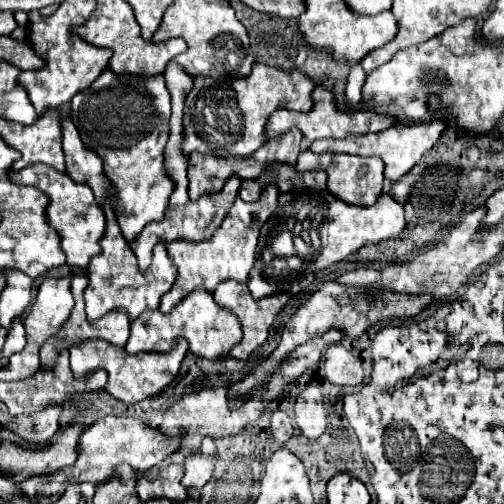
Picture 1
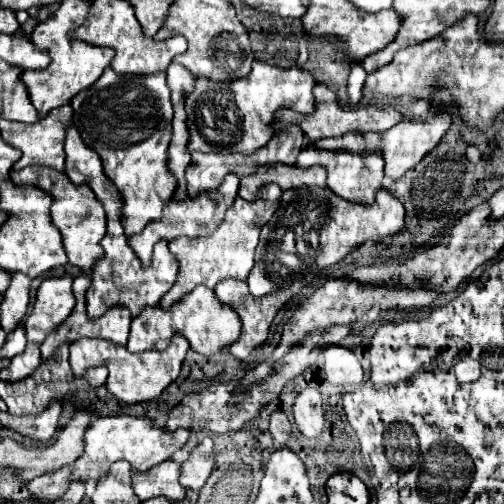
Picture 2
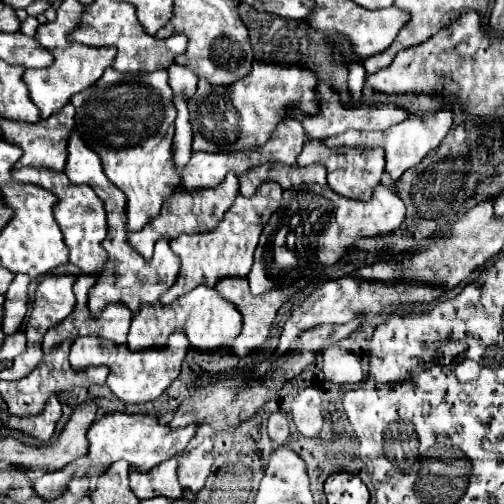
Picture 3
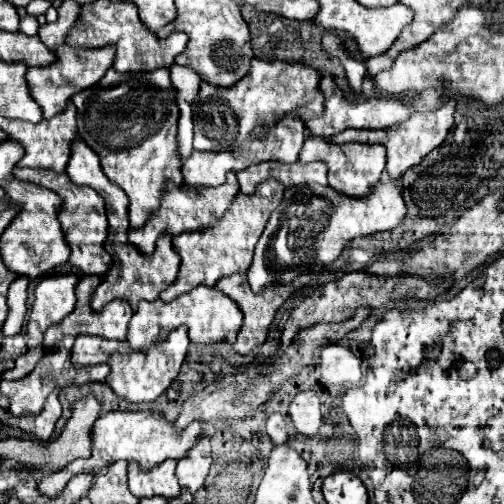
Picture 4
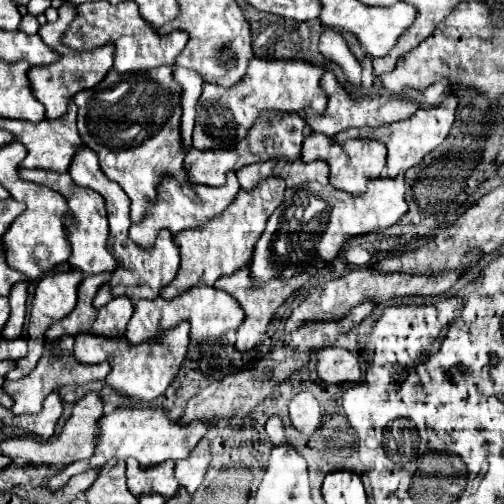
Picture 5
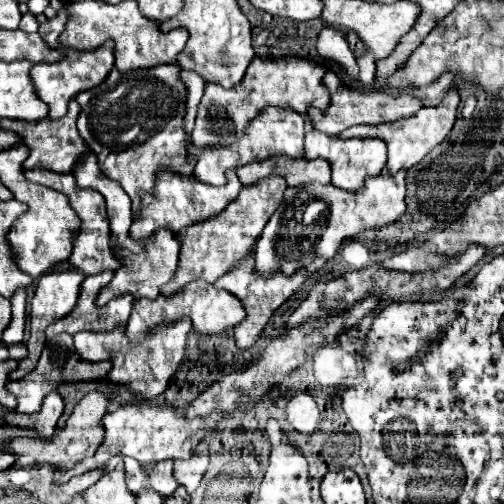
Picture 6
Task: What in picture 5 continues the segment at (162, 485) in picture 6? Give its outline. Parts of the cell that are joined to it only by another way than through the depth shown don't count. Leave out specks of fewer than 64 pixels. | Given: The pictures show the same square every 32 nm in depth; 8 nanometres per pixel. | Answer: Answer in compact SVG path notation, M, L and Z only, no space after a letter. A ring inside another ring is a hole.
M126 460L126 478L128 490L134 496L156 492L164 498L170 498L178 492L178 484L174 478L174 460L166 460L164 464L156 464L152 468L140 468L136 460Z

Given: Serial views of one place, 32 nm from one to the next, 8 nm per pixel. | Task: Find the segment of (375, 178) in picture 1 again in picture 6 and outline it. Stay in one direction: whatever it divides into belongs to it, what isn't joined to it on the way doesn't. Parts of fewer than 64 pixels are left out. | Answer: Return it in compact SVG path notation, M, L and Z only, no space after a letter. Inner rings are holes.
M310 130L306 134L306 158L324 158L332 166L332 184L356 192L364 186L364 178L370 174L380 174L386 166L386 144L380 138L348 138L342 140L338 136L328 136L320 130Z

